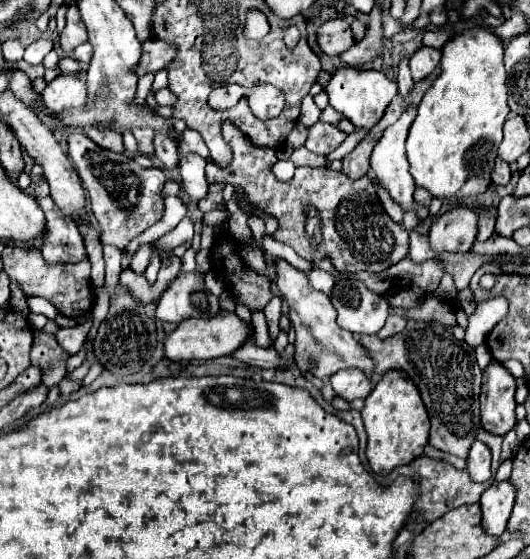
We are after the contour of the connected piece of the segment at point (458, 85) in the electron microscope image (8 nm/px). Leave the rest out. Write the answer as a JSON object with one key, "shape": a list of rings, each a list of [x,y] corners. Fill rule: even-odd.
{"shape":[[[477,25],[471,33],[455,33],[443,45],[441,73],[421,99],[407,137],[411,175],[435,197],[471,197],[489,187],[489,171],[493,171],[503,123],[509,115],[503,41],[489,25]]]}

